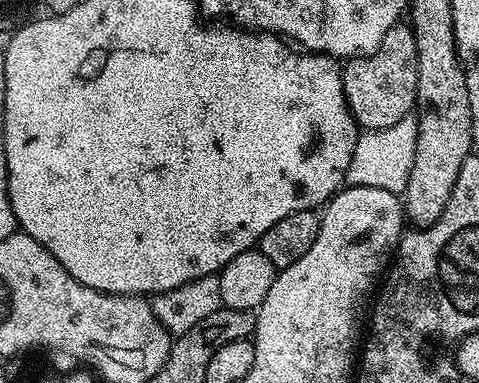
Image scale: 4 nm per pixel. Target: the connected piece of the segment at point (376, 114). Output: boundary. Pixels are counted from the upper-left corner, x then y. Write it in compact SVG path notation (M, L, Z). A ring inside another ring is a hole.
M400 21L371 55L355 57L342 67L342 88L348 109L362 131L383 131L415 110L418 50L414 31Z

